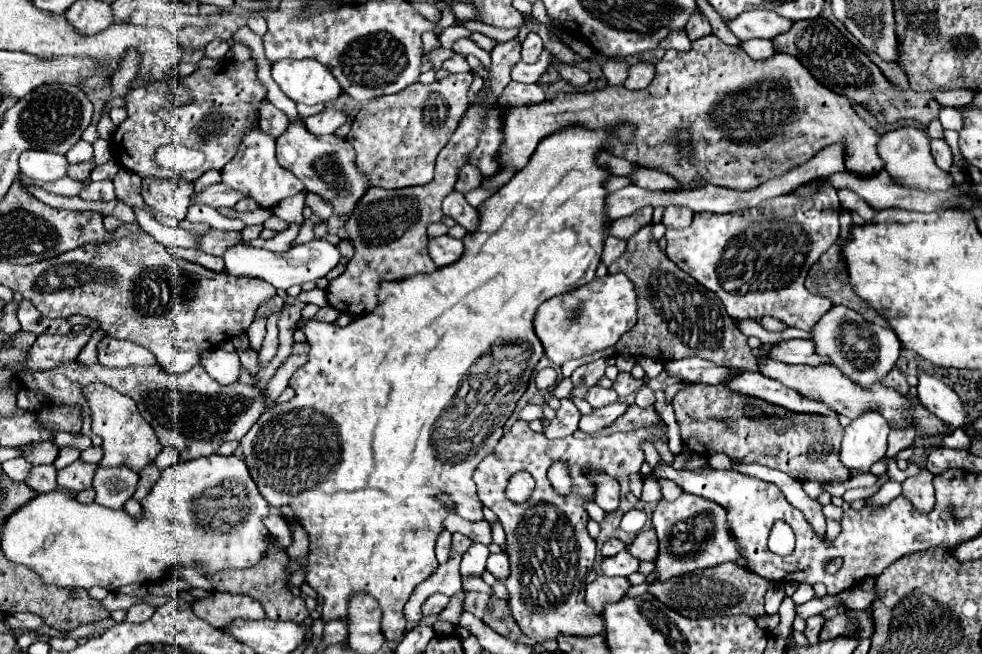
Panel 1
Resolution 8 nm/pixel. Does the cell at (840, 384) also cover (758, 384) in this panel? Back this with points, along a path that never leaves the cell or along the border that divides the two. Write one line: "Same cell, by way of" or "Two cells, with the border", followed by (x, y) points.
Two cells, with the border (759, 372), (767, 378), (776, 379), (782, 385), (798, 391), (805, 398), (826, 403), (826, 405), (832, 407), (839, 414)

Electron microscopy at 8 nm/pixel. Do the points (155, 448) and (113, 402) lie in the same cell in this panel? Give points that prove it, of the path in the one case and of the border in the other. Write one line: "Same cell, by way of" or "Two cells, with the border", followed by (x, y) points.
Same cell, by way of (121, 449)

